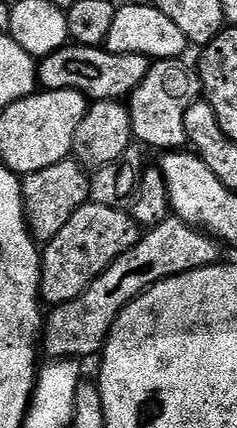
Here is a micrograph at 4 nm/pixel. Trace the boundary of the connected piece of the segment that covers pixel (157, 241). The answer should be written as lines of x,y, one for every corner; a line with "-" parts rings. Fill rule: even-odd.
171,215
147,233
150,234
139,239
133,249
121,253
80,296
49,310
44,321
44,353
45,356
47,353
47,358
85,359
93,353
95,356
106,344
106,337
114,321
122,314
122,308
130,301
166,277
219,264
219,242
179,217

